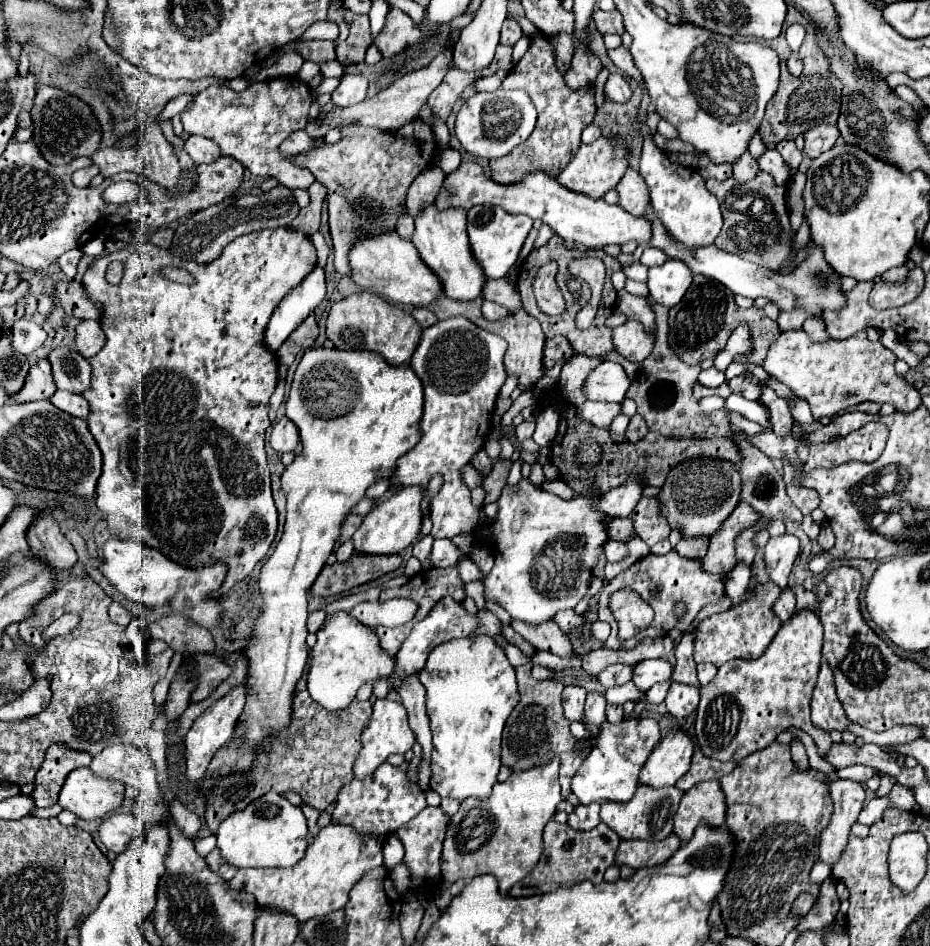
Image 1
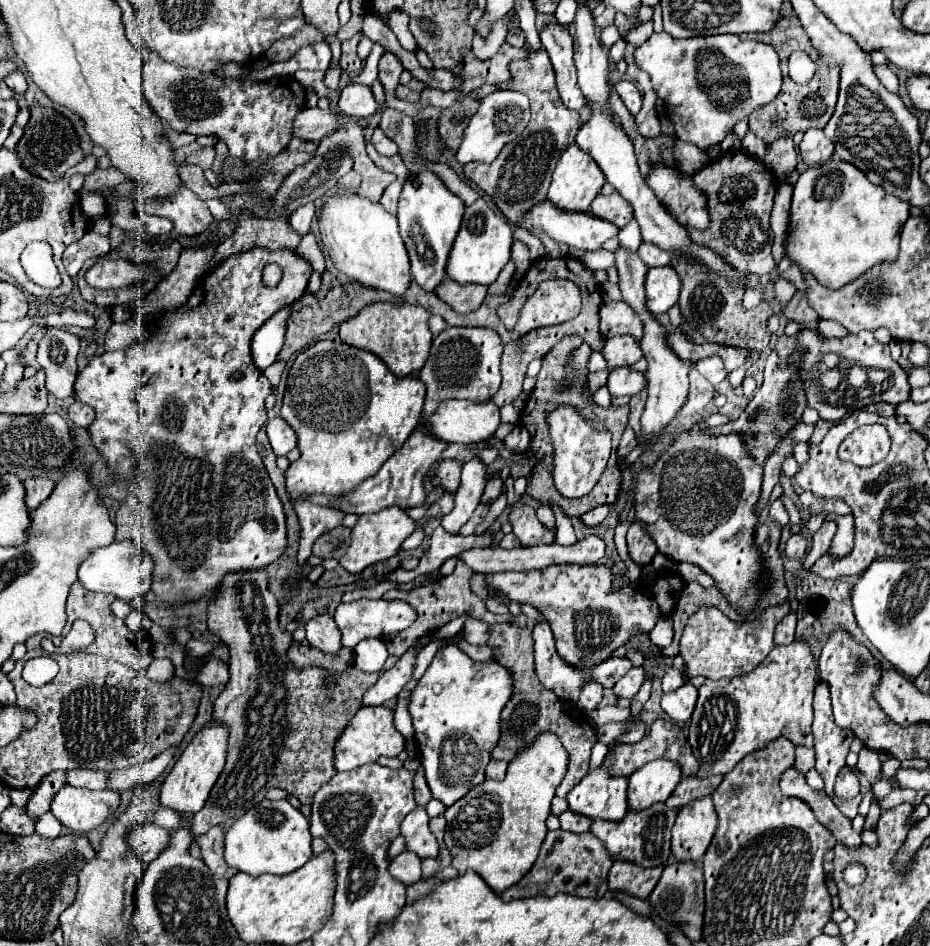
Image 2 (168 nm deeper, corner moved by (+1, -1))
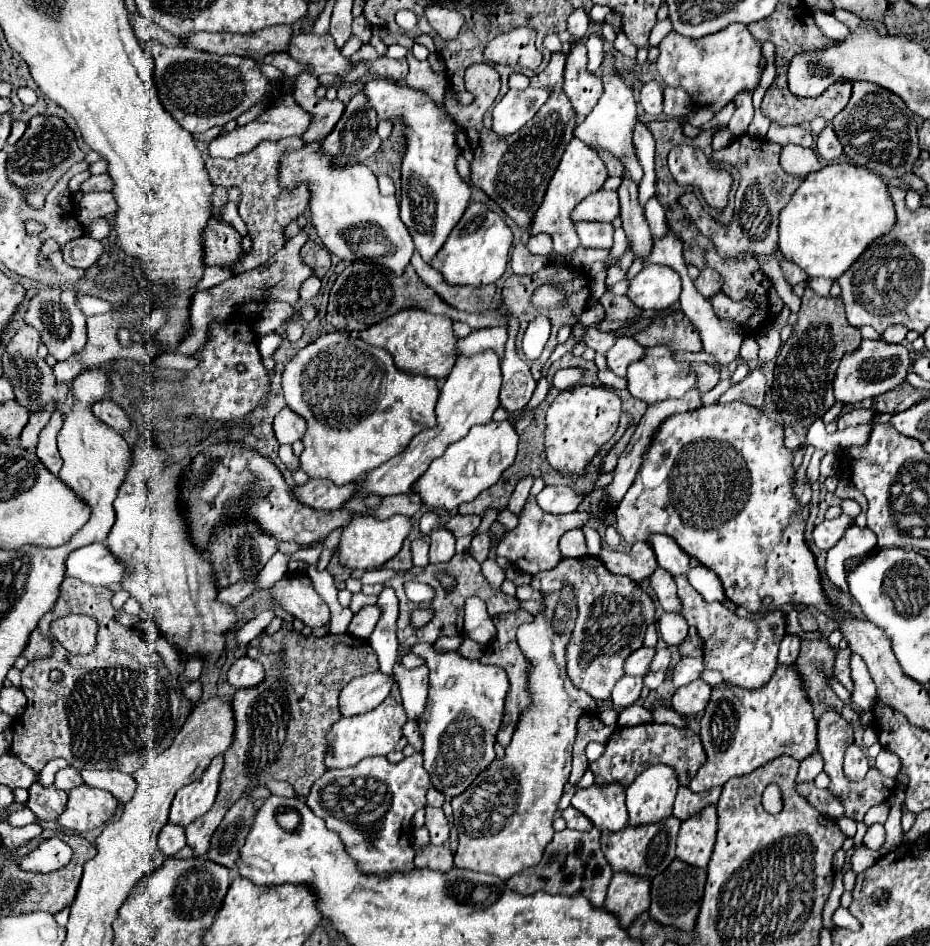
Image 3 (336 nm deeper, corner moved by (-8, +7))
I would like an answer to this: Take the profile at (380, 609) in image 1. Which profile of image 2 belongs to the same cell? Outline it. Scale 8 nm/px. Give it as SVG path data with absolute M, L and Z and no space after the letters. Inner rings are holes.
M358 599L352 603L340 603L334 613L336 625L342 631L342 645L350 647L350 649L354 649L362 639L386 637L386 635L404 631L406 627L410 627L414 623L416 617L418 617L418 613L412 611L412 607L408 607L408 603L386 601L386 599Z

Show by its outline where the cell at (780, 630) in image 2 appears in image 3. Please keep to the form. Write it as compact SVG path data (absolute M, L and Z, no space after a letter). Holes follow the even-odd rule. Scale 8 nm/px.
M785 635L783 641L781 641L781 649L779 649L779 665L795 665L797 661L797 655L799 655L799 645L801 645L801 639L797 635Z

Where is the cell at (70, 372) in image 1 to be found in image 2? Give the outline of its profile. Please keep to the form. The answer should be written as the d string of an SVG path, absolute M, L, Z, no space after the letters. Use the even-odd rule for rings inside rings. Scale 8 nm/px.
M48 327L38 343L38 363L46 373L46 389L58 399L72 395L78 349L80 339L56 327Z

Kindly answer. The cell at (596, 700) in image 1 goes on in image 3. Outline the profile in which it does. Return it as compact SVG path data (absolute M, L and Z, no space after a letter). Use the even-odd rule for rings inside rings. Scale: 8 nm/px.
M581 557L581 559L561 559L559 565L551 571L543 571L533 575L533 587L539 587L539 591L557 591L561 589L561 583L569 581L575 587L577 593L577 607L579 607L579 617L577 625L573 629L573 637L567 647L567 675L573 681L573 685L587 695L591 695L595 701L607 701L611 695L613 685L625 675L623 663L627 655L637 651L643 645L645 631L653 623L655 615L655 605L651 597L629 577L619 577L607 571L607 567L597 559L597 557Z

